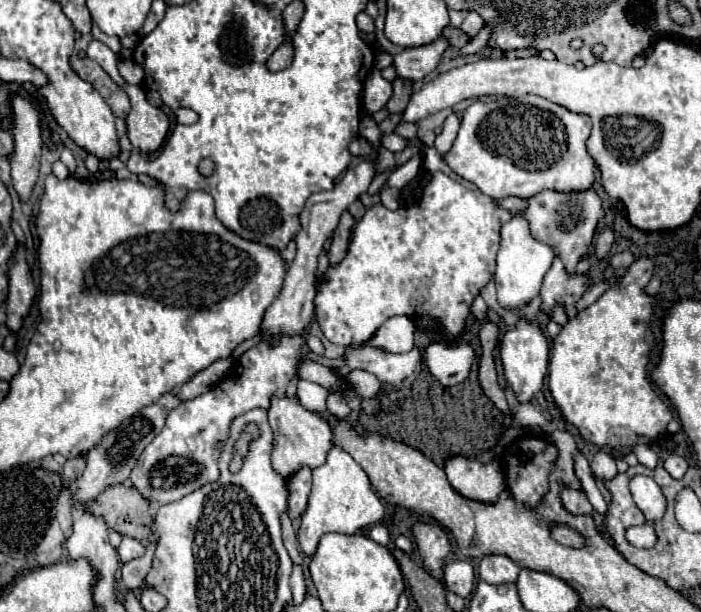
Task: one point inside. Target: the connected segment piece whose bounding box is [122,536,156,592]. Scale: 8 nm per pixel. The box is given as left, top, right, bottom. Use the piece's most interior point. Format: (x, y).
(134, 573)

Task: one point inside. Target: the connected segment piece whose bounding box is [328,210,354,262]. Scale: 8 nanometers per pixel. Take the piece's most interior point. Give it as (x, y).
(337, 249)

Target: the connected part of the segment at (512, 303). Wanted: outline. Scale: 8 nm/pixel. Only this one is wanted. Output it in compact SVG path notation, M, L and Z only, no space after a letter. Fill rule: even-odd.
M520 214L514 216L506 226L502 226L502 242L500 242L496 272L494 272L498 304L506 310L522 310L524 306L528 306L530 300L534 300L540 294L542 278L548 272L552 260L554 260L554 250L550 250L550 246L530 238L526 220Z

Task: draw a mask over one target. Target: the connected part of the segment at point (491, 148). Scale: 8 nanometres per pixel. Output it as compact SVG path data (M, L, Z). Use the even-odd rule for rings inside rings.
M528 94L522 98L502 98L494 102L472 102L460 122L458 136L452 148L444 154L444 162L454 174L476 184L486 196L494 200L502 198L530 198L542 190L558 192L578 192L592 188L594 182L594 160L588 154L586 140L590 136L592 122L586 114L576 114L560 104L548 102L540 96Z

